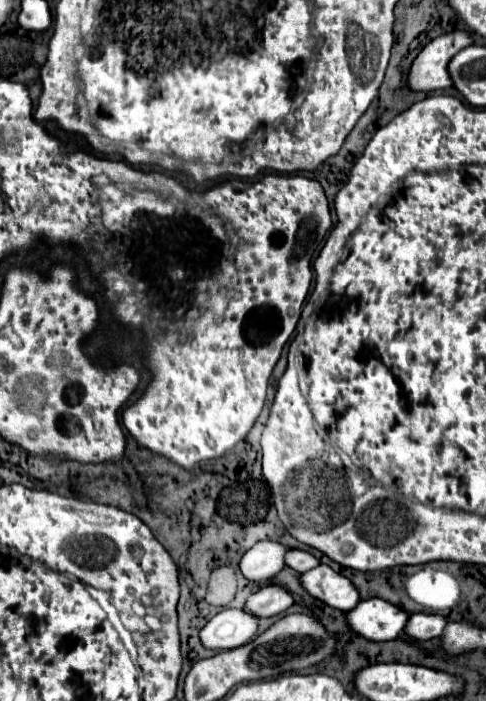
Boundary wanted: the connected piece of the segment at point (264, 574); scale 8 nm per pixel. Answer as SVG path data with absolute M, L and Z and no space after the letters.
M263 539L255 543L241 559L241 573L251 581L265 581L275 577L283 567L283 555L289 547L273 539Z

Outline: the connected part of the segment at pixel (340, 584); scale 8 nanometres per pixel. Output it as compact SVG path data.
M319 565L301 575L301 583L319 601L339 611L351 611L361 601L357 587L329 565Z

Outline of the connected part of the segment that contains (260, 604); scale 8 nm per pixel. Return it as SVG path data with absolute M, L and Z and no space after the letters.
M265 585L247 601L247 611L257 617L273 617L287 611L295 603L293 595L283 585Z

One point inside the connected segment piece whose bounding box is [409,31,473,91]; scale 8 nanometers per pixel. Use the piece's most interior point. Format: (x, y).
(429, 72)

